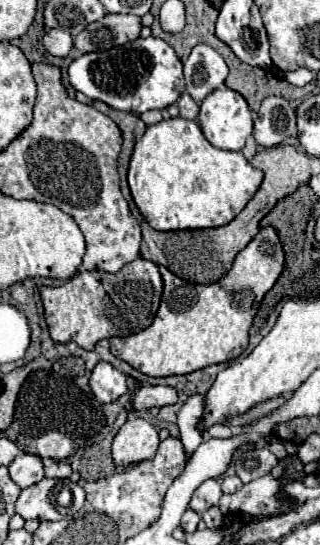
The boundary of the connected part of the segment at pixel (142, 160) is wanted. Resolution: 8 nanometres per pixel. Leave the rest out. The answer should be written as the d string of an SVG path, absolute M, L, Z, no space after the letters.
M183 117L167 119L149 125L145 135L135 143L129 163L129 187L135 205L147 223L157 231L181 231L181 229L207 229L221 227L233 221L247 201L255 195L263 181L263 171L255 169L241 151L223 151L213 147L197 121Z

